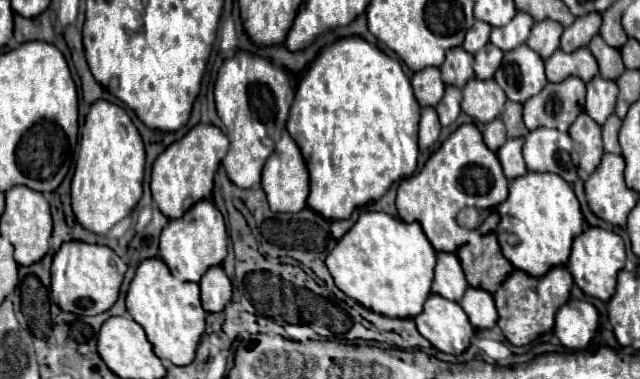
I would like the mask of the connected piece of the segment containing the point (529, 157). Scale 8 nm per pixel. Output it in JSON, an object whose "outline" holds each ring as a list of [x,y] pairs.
{"outline":[[[540,127],[524,137],[524,161],[528,171],[552,171],[568,183],[576,181],[578,161],[572,159],[574,141],[558,129]]]}

